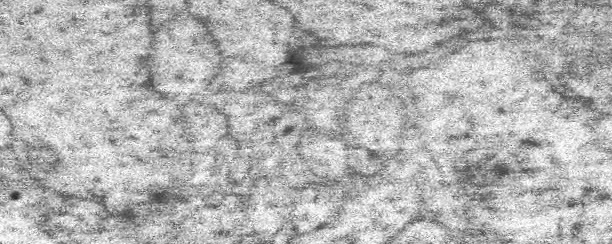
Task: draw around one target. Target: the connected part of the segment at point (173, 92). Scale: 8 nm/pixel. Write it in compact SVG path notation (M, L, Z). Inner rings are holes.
M178 17L166 27L160 27L154 33L148 61L152 87L170 99L191 99L203 95L218 71L218 55L212 37L208 31L204 31L204 26L196 23L192 17Z

